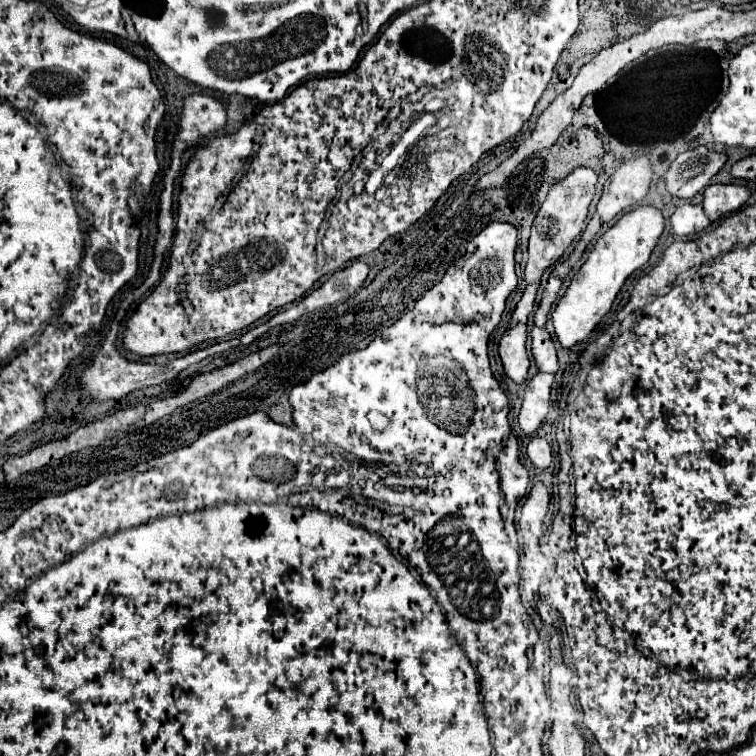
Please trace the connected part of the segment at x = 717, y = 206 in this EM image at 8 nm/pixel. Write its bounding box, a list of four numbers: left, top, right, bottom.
[704,185,750,223]

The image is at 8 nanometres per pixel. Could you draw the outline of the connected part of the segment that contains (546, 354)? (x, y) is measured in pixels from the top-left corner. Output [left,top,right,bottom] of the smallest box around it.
[532,327,558,373]

